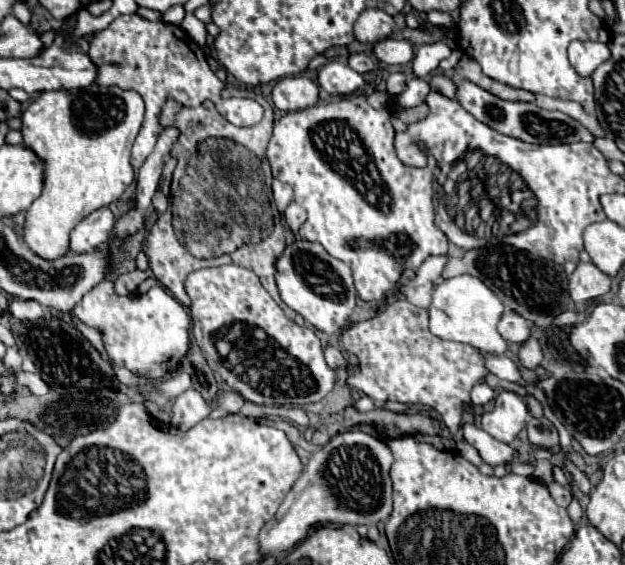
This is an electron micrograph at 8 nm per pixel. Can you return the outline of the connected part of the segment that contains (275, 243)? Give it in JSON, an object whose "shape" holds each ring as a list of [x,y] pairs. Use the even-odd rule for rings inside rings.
{"shape":[[[276,223],[274,230],[274,233],[266,240],[262,240],[262,242],[257,244],[246,244],[238,248],[235,254],[233,254],[230,264],[235,263],[236,266],[244,266],[244,268],[254,270],[256,276],[260,278],[262,286],[268,290],[268,294],[280,304],[284,314],[292,320],[296,316],[296,312],[282,302],[282,298],[278,294],[278,288],[276,288],[276,280],[274,280],[274,272],[276,272],[275,263],[278,256],[282,254],[282,250],[286,248],[284,238],[279,238],[283,225]]]}

